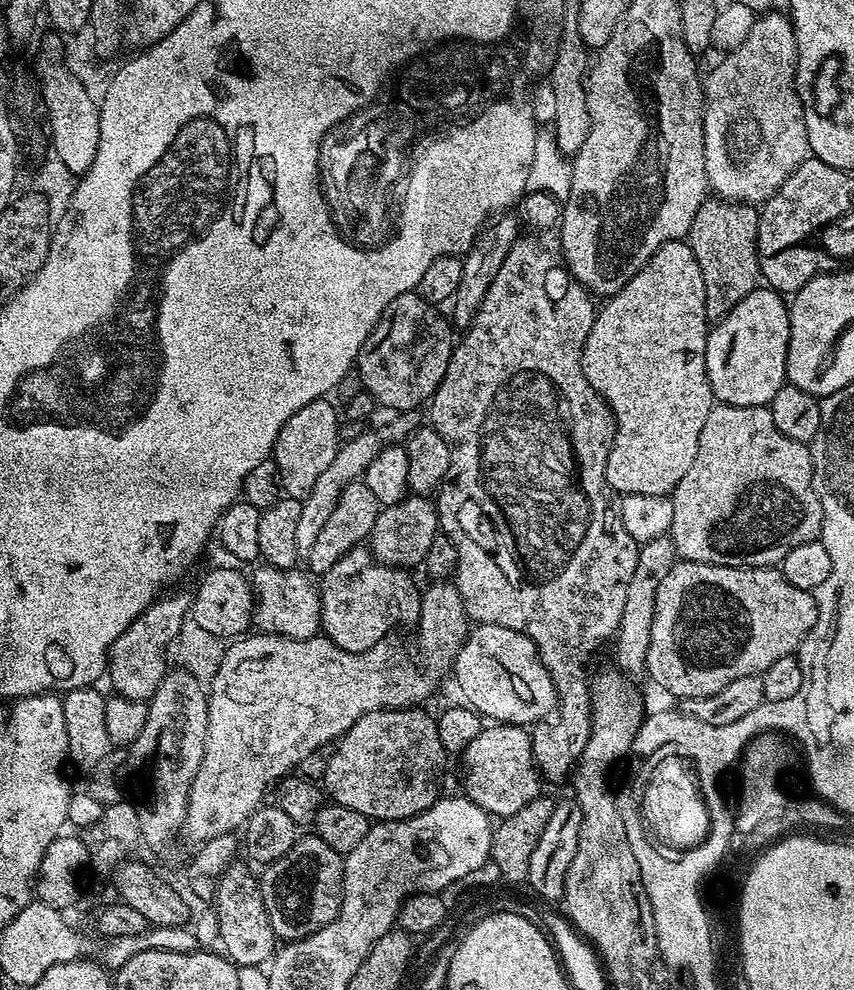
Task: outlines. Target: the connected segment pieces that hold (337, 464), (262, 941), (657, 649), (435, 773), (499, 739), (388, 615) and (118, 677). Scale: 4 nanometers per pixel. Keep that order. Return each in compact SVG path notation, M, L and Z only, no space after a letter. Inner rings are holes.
M408 414L401 415L393 424L388 424L385 428L378 429L377 432L361 430L358 438L341 443L340 448L334 454L334 462L330 462L330 466L326 466L326 471L318 477L318 482L314 482L314 490L310 490L310 494L305 500L300 501L302 514L298 518L296 527L296 545L301 558L306 558L310 554L314 541L318 539L318 530L322 530L322 526L326 526L326 521L330 518L330 513L334 510L344 487L363 477L366 466L370 466L370 462L374 462L374 458L386 442L403 441L413 431L412 418Z
M229 863L219 873L216 882L216 928L220 931L223 955L241 969L267 965L278 948L274 926L270 926L270 914L266 914L266 902L262 902L262 890L257 873L247 868L247 863Z
M680 560L670 570L670 574L666 574L666 578L662 578L662 586L658 586L658 594L654 602L654 622L650 626L650 650L645 664L646 672L647 675L652 675L652 680L658 687L665 688L672 696L681 696L681 701L706 698L710 694L718 694L718 690L722 690L722 686L730 686L730 682L734 682L734 678L759 676L770 666L774 666L774 662L778 662L778 658L793 655L799 649L801 642L807 638L808 632L814 626L817 618L815 595L806 590L798 590L798 586L790 586L790 582L786 582L779 567L731 568L730 566L714 566L702 562Z
M420 706L410 708L380 708L377 712L366 714L362 718L358 718L358 722L354 722L354 726L350 726L350 730L346 730L335 745L331 756L327 757L324 768L324 780L322 779L322 787L326 793L327 799L333 804L341 804L342 806L350 806L350 810L358 810L358 814L366 814L369 821L383 822L386 820L405 820L411 816L417 816L426 811L430 806L434 806L434 802L439 800L442 795L440 789L440 775L444 772L444 759L446 753L442 742L438 742L438 730L436 729L435 719L424 713L425 709Z
M489 723L480 731L478 738L474 738L474 742L470 742L470 746L466 746L466 750L459 753L458 760L460 760L460 772L464 775L463 795L482 810L486 810L488 815L493 818L518 814L518 810L522 810L522 806L526 806L526 802L541 795L542 777L532 760L532 734L527 727L519 724Z
M367 547L351 548L330 570L319 577L320 623L323 635L334 641L342 650L365 652L374 647L379 640L385 639L393 631L395 624L415 625L420 617L421 589L411 580L409 573L403 568L395 568L376 559Z
M189 593L168 595L161 595L150 607L142 610L142 614L138 614L138 618L134 618L134 622L130 622L122 634L118 634L114 646L108 652L106 680L112 683L111 691L115 695L147 702L162 687L170 671L167 648L190 616Z

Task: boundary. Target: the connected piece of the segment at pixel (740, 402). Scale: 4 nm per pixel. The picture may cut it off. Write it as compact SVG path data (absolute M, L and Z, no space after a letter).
M758 286L730 314L708 329L706 374L713 397L730 406L771 405L774 394L786 383L786 354L790 342L789 305L781 293Z

